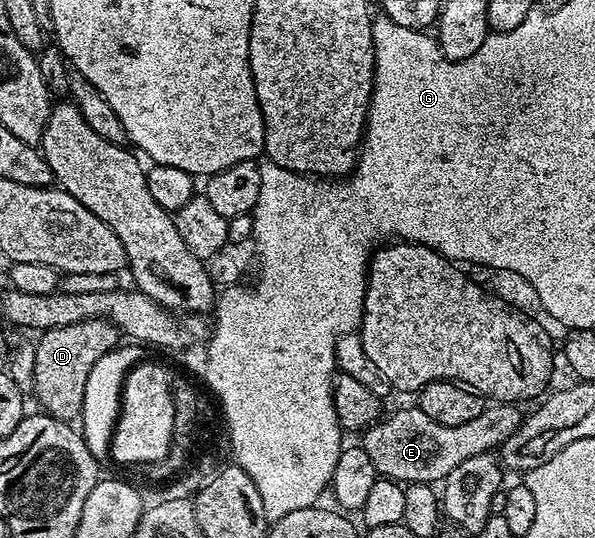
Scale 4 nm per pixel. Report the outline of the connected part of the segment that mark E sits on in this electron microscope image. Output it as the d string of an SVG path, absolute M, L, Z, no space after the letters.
M489 404L483 412L479 412L479 416L475 416L475 420L467 420L467 424L448 426L435 423L421 409L410 406L374 422L364 431L361 445L380 477L402 484L435 484L444 481L453 469L463 464L463 460L500 448L521 427L523 414L517 409L513 404Z

